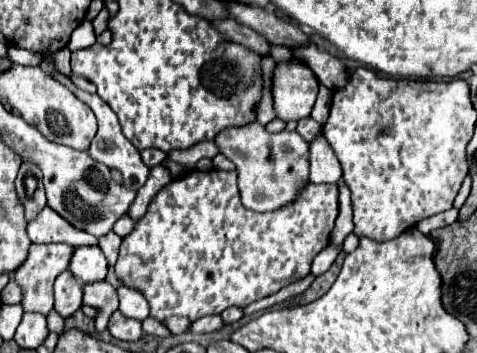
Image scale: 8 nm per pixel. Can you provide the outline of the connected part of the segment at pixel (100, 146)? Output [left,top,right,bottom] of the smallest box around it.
[39,58,150,190]

